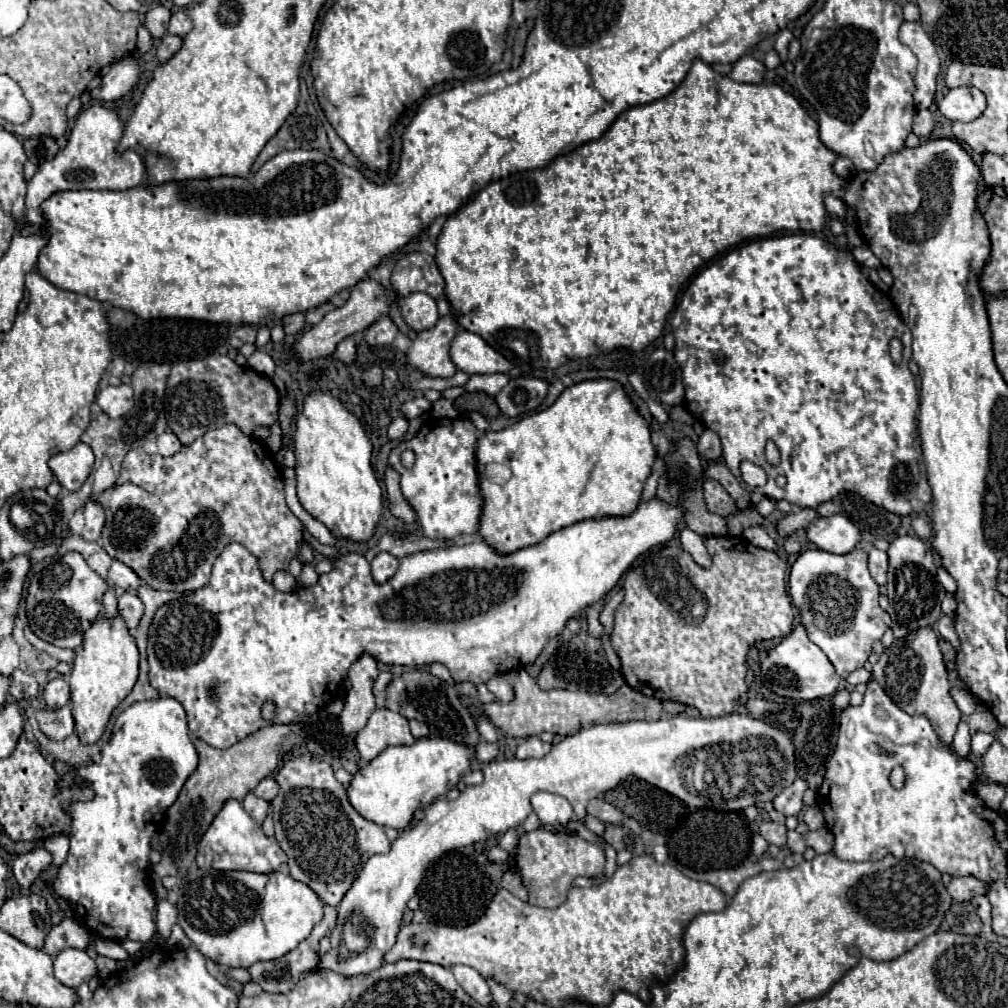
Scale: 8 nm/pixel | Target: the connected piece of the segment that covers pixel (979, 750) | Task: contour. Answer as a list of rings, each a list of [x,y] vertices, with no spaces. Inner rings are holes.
[[[974,732],[972,734],[972,742],[970,742],[970,748],[972,748],[972,754],[974,756],[984,756],[988,746],[994,742],[994,734],[988,734],[988,732]]]

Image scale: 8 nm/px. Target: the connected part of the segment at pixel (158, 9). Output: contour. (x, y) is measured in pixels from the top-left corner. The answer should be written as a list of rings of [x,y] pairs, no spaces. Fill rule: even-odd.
[[[162,4],[152,6],[146,16],[144,16],[144,26],[148,28],[148,32],[152,34],[152,38],[162,38],[168,30],[168,22],[170,22],[170,10]]]

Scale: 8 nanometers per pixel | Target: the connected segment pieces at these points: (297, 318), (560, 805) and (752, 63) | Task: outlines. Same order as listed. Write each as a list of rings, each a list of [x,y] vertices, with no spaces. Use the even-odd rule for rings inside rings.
[[[296,312],[296,314],[288,314],[284,320],[284,332],[286,334],[298,334],[304,328],[304,312]]]
[[[536,792],[532,796],[532,808],[544,824],[568,824],[572,818],[570,802],[550,792]]]
[[[742,56],[734,66],[732,72],[728,74],[736,82],[748,82],[748,84],[760,84],[764,78],[766,66],[756,60],[754,56]]]

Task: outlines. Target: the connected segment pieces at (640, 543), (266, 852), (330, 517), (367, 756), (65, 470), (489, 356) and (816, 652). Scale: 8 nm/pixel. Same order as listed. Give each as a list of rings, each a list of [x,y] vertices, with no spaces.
[[[652,498],[650,502],[640,502],[640,506],[626,518],[582,520],[582,522],[576,522],[576,524],[572,524],[568,528],[562,528],[562,530],[550,534],[540,544],[522,548],[522,550],[518,550],[514,554],[508,554],[508,556],[496,554],[486,542],[472,542],[472,544],[464,544],[464,546],[450,546],[450,548],[438,548],[438,550],[410,554],[400,562],[400,568],[398,568],[396,576],[392,576],[386,584],[380,584],[380,586],[370,576],[368,560],[364,560],[364,556],[352,552],[352,554],[334,558],[334,568],[328,574],[320,574],[320,578],[318,578],[318,582],[314,586],[302,586],[302,588],[296,588],[292,592],[278,592],[270,582],[266,582],[262,578],[258,560],[242,544],[228,544],[220,552],[220,556],[216,558],[210,582],[206,586],[202,586],[202,588],[198,588],[198,590],[194,590],[190,594],[184,594],[182,598],[172,600],[172,602],[158,608],[152,624],[150,624],[150,634],[148,634],[150,684],[162,696],[176,698],[184,706],[184,710],[188,714],[190,734],[194,738],[200,738],[200,740],[208,742],[214,748],[228,748],[228,746],[236,744],[238,740],[246,738],[248,734],[264,728],[268,722],[260,718],[260,706],[266,700],[274,700],[276,706],[278,706],[276,718],[270,720],[270,724],[300,724],[300,722],[304,722],[310,714],[314,714],[320,706],[324,706],[326,702],[330,702],[338,694],[340,684],[348,676],[350,666],[362,654],[370,654],[372,658],[376,658],[376,660],[380,660],[384,664],[398,664],[398,666],[424,666],[424,664],[440,662],[450,670],[450,674],[452,674],[452,678],[456,682],[472,682],[476,686],[480,682],[486,684],[494,674],[508,672],[512,668],[520,668],[520,664],[522,666],[532,664],[540,656],[540,652],[544,650],[548,640],[562,634],[568,620],[572,620],[572,618],[580,620],[586,606],[592,606],[598,600],[602,600],[616,586],[620,576],[630,568],[630,564],[642,552],[650,550],[652,546],[658,546],[658,544],[664,544],[664,542],[672,540],[672,536],[676,532],[676,524],[678,524],[680,518],[682,518],[682,508],[680,506],[668,506],[662,500]]]
[[[226,800],[222,810],[212,820],[210,828],[202,836],[198,844],[196,862],[200,868],[216,868],[216,870],[248,870],[248,872],[274,872],[284,862],[286,856],[280,850],[274,838],[266,838],[262,828],[246,814],[238,800]]]
[[[308,394],[304,410],[296,418],[296,492],[304,510],[320,520],[336,538],[368,542],[382,516],[382,488],[374,476],[370,458],[372,442],[360,420],[342,402],[328,394]]]
[[[388,708],[374,710],[368,724],[356,734],[356,748],[364,762],[374,760],[384,748],[412,744],[414,736],[410,734],[408,720],[398,712]]]
[[[78,442],[74,448],[66,452],[58,452],[48,460],[54,478],[60,482],[62,488],[68,492],[80,490],[84,480],[90,476],[94,466],[94,452],[88,444]]]
[[[460,330],[450,348],[452,362],[466,374],[496,374],[512,368],[508,358],[502,358],[484,338],[474,332]]]
[[[802,624],[794,626],[792,634],[786,636],[776,648],[768,652],[760,670],[770,690],[774,690],[780,696],[788,696],[796,700],[814,700],[814,698],[832,696],[840,686],[840,676],[836,674],[832,662],[818,646],[814,646],[814,642],[808,640]]]

